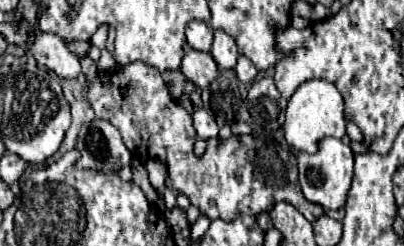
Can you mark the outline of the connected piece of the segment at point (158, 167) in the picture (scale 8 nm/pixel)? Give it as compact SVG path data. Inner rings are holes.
M147 160L145 162L145 170L149 174L149 180L151 180L153 188L157 192L163 192L163 186L165 186L165 180L167 180L165 164L161 164L161 160Z

